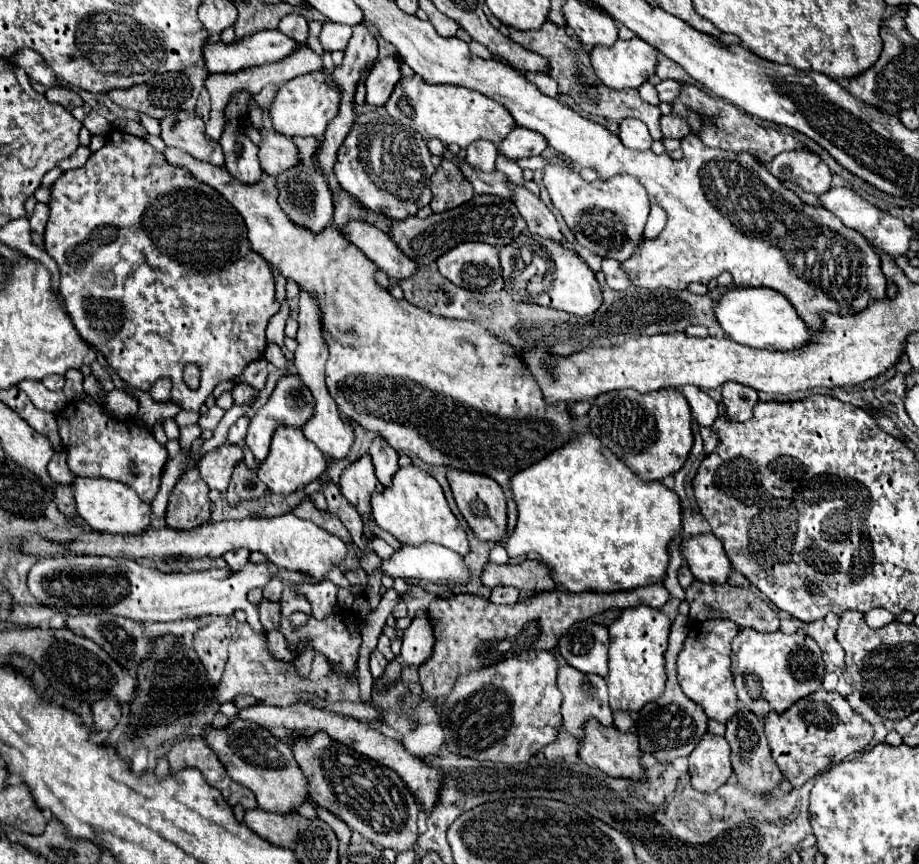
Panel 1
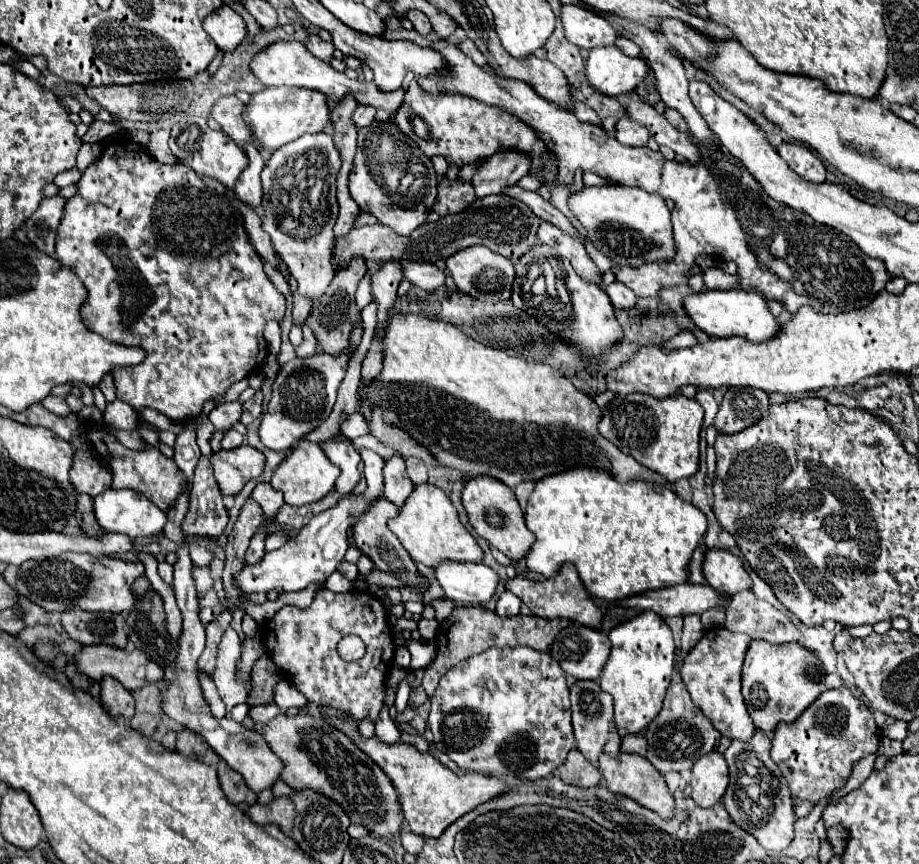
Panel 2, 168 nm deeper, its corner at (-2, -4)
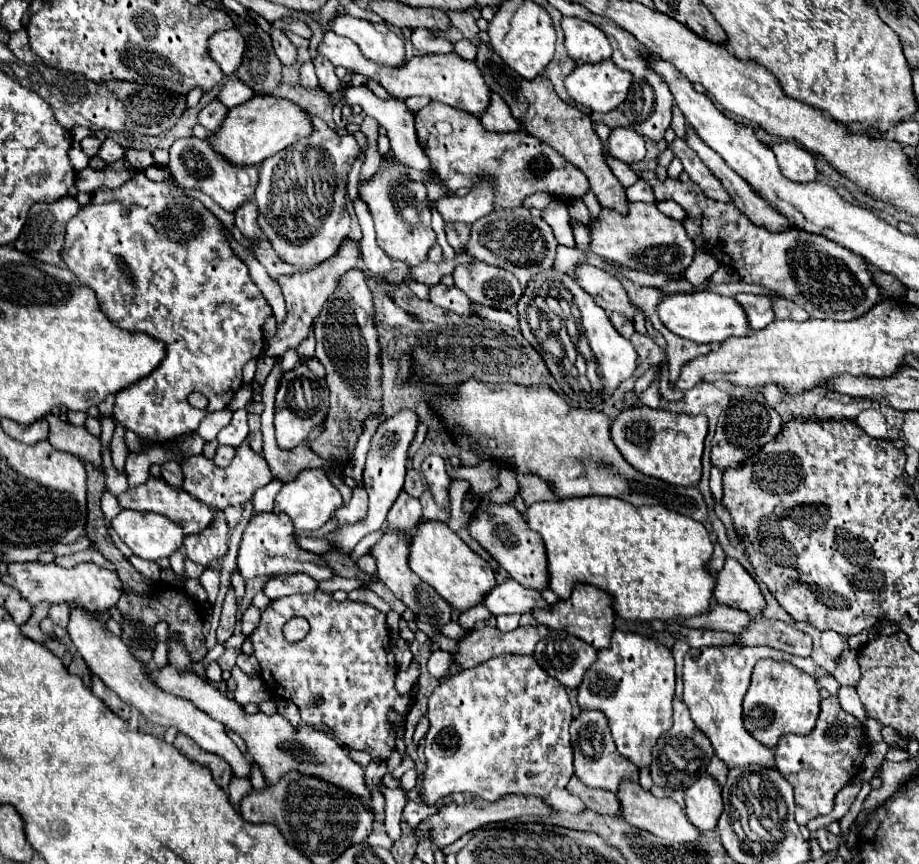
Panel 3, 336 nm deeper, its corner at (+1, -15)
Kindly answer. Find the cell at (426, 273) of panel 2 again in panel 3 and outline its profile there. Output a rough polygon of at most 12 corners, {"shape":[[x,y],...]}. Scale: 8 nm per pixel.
{"shape":[[444,283],[430,287],[430,301],[470,317],[470,299]]}

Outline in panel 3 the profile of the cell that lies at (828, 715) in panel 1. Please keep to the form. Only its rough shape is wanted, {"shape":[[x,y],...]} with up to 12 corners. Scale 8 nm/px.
{"shape":[[822,699],[810,735],[784,735],[776,769],[796,823],[828,815],[868,755],[864,725]]}

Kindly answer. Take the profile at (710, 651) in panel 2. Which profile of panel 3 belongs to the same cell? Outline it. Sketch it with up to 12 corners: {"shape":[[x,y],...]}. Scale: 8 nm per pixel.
{"shape":[[770,647],[690,649],[684,695],[696,727],[728,767],[774,767],[742,723],[762,657],[810,675],[812,659]]}

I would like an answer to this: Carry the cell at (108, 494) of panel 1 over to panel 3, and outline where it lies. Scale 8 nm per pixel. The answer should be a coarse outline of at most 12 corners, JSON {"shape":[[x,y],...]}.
{"shape":[[122,509],[110,527],[134,555],[158,561],[184,533],[158,513]]}

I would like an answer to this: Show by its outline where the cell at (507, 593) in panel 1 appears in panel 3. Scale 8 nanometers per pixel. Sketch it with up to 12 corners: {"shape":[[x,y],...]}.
{"shape":[[498,615],[496,627],[500,631],[514,631],[520,615]]}

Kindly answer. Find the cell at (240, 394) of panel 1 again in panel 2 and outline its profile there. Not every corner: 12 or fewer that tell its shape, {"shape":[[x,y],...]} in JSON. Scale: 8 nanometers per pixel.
{"shape":[[261,390],[243,404],[243,424],[261,416]]}

